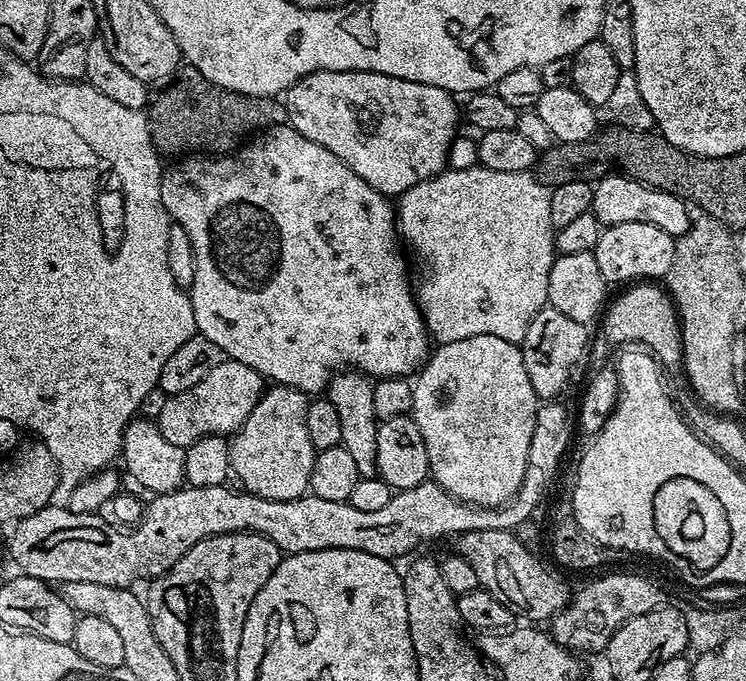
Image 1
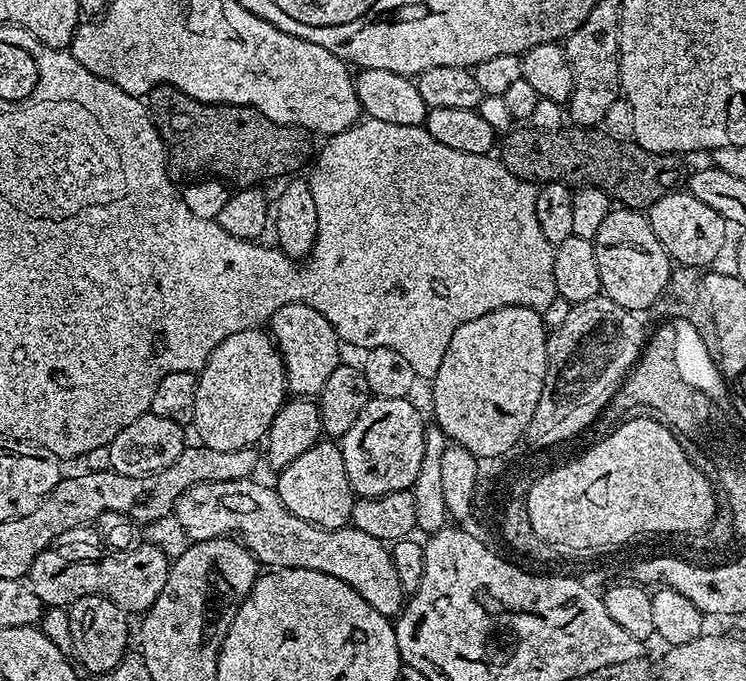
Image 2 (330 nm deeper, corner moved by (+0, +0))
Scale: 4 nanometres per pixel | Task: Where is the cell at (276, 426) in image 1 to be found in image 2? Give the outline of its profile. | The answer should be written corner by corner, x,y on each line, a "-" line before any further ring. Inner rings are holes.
287,304
282,310
274,310
270,321
270,335
276,341
276,348
284,358
284,373
288,379
288,392
293,397
319,397
326,378
342,363
340,348
342,341
326,322
326,318
317,308
305,304

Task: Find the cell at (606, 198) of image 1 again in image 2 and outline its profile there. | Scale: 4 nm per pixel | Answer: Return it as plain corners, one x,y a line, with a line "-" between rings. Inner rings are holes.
686,190
667,192
646,209
646,215
658,242
662,242
669,257
677,265
704,270
715,265
712,263
724,252
724,243
730,231
728,221
718,214
718,210
710,210
710,206
698,202
698,198

